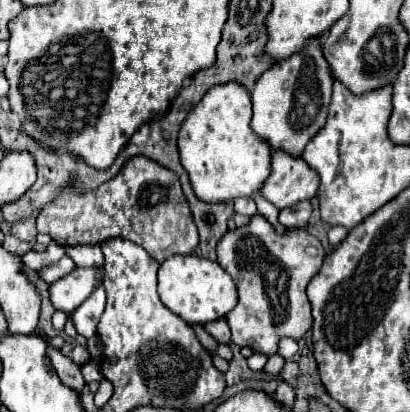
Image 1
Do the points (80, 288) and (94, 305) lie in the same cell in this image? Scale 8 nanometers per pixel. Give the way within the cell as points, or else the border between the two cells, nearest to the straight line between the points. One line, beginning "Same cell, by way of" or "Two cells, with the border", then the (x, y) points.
Two cells, with the border (70, 316), (70, 313), (76, 307), (79, 307), (82, 301), (85, 301), (90, 296), (90, 293), (102, 283)

